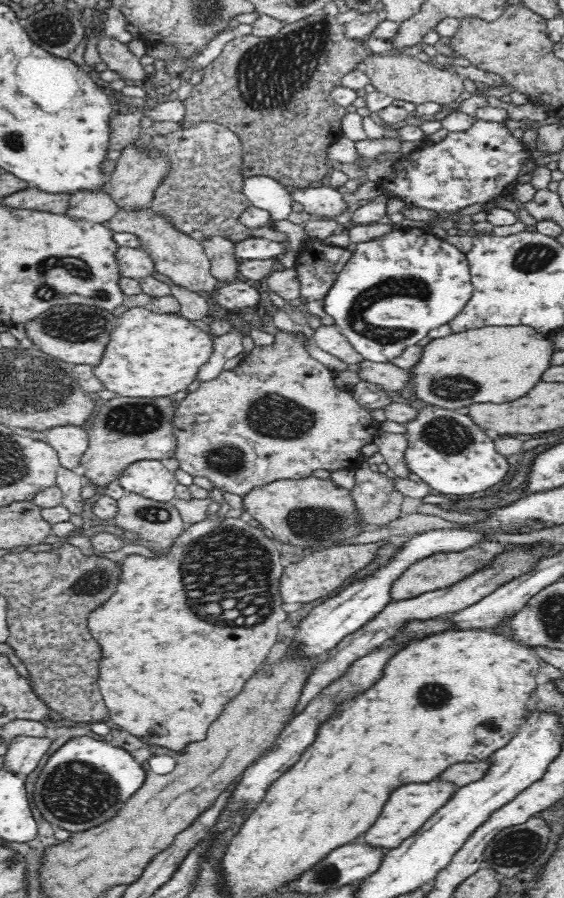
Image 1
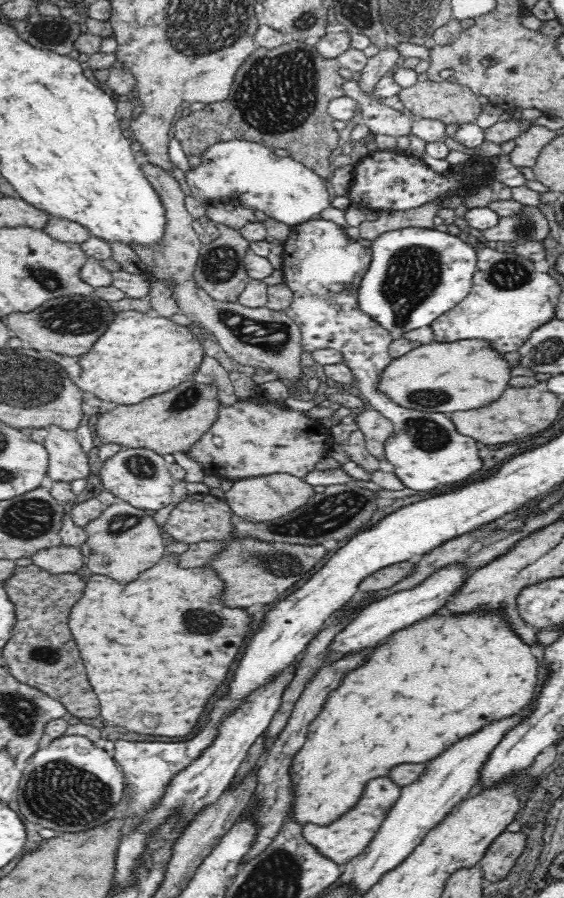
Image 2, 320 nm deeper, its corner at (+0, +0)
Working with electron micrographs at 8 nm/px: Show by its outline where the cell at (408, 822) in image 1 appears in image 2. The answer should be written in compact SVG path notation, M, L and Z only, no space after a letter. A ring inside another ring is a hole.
M390 778L370 780L370 784L366 784L366 788L364 788L362 800L358 800L354 810L342 814L338 820L334 820L334 824L318 826L318 824L306 822L303 825L305 839L310 845L314 845L320 855L343 867L345 863L354 858L354 856L358 856L368 846L374 834L378 832L382 820L386 818L388 810L398 800L398 796L400 796L400 788Z

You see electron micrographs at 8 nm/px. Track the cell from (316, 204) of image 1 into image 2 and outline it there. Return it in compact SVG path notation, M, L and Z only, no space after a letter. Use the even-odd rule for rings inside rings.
M242 140L218 142L200 158L200 164L190 166L184 175L192 198L203 204L216 201L240 205L254 212L259 210L289 227L308 222L331 206L328 190L318 173L289 156L276 156L262 144Z

